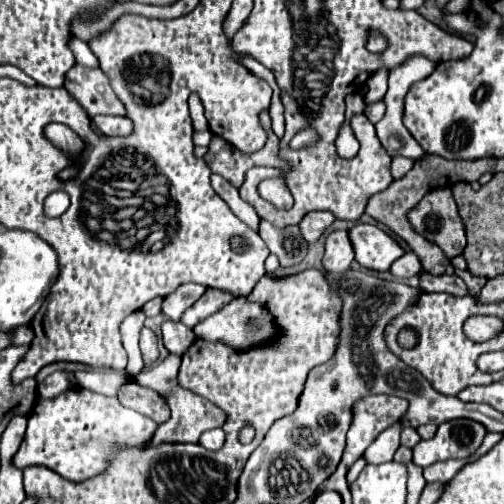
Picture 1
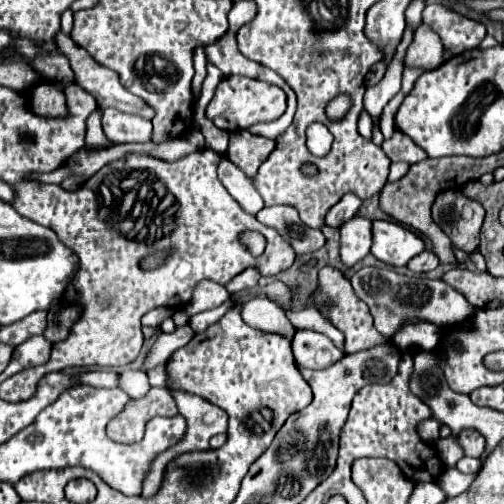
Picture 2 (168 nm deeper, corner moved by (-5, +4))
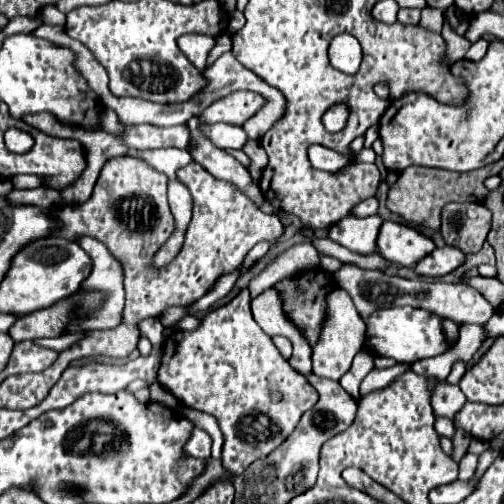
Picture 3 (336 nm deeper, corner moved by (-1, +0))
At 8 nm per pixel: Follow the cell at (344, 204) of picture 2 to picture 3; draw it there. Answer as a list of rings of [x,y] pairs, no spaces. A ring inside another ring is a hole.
[[[373,196],[373,198],[363,200],[361,204],[357,204],[351,210],[351,214],[355,214],[355,216],[371,216],[371,214],[377,214],[377,210],[379,210],[379,200]]]

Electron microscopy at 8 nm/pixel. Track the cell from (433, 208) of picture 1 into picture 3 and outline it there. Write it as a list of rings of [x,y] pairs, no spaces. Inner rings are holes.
[[[451,202],[443,208],[443,240],[451,246],[461,248],[465,254],[479,252],[489,230],[491,212],[483,204]]]

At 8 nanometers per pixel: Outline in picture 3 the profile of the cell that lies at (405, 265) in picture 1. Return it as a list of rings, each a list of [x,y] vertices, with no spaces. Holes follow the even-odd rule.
[[[443,246],[443,248],[435,248],[423,260],[419,260],[417,266],[415,266],[415,272],[421,274],[421,276],[439,278],[439,276],[445,276],[445,274],[453,272],[463,262],[465,262],[465,254],[459,248]]]

